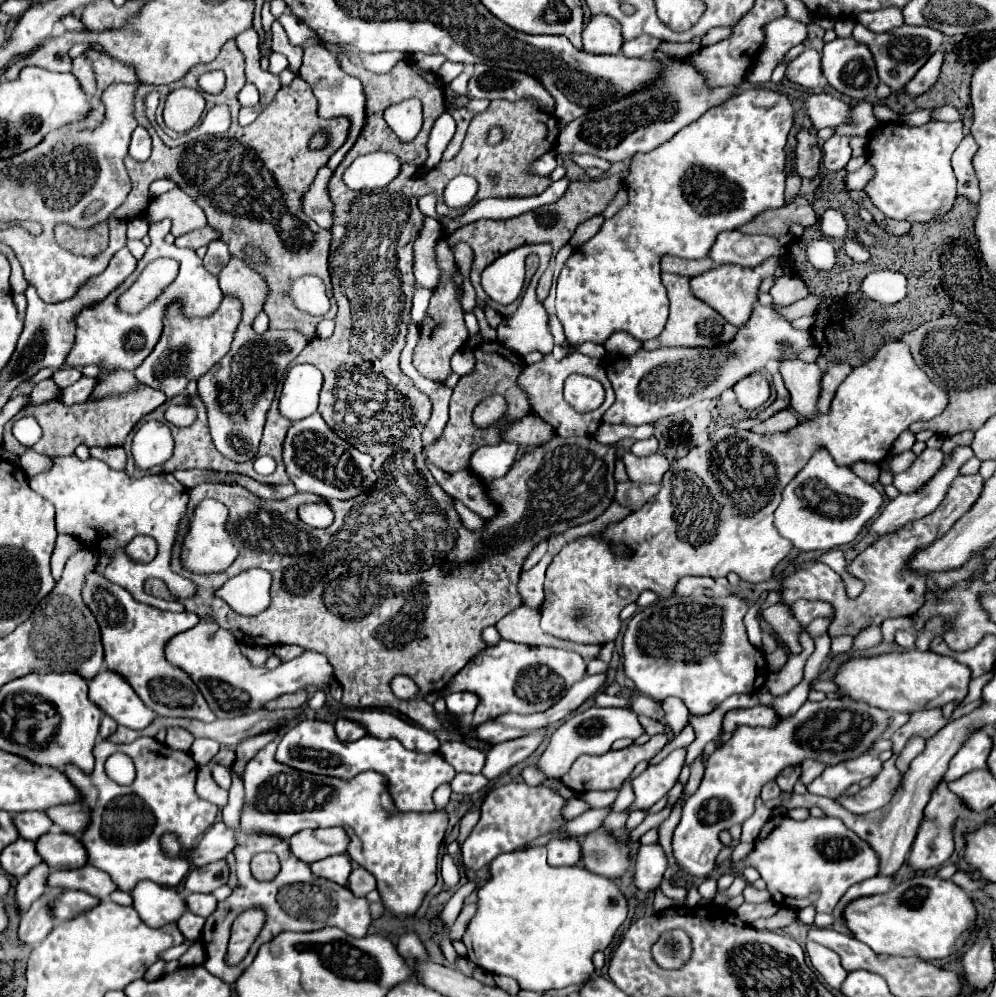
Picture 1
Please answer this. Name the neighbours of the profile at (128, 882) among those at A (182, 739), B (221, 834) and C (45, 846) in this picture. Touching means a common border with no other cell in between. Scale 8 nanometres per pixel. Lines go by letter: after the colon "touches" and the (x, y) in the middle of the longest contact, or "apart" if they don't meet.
A: touches (175, 749)
B: touches (199, 840)
C: touches (84, 848)

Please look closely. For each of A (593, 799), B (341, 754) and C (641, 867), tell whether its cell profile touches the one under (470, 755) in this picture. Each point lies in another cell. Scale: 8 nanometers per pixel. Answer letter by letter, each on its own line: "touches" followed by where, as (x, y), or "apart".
A: apart
B: touches (447, 761)
C: apart

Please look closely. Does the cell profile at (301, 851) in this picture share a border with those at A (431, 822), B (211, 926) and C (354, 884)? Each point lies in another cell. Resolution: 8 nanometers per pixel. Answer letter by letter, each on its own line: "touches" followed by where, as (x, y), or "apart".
A: touches (304, 829)
B: touches (295, 856)
C: apart

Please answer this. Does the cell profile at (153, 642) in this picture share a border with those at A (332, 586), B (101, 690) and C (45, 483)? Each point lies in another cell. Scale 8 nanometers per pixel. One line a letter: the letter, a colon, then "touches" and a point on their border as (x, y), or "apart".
A: touches (194, 612)
B: touches (133, 689)
C: touches (137, 599)

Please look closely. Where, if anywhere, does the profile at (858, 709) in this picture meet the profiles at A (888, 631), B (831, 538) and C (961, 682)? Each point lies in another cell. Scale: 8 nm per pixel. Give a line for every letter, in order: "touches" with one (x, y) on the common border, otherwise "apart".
A: apart
B: apart
C: touches (866, 703)

